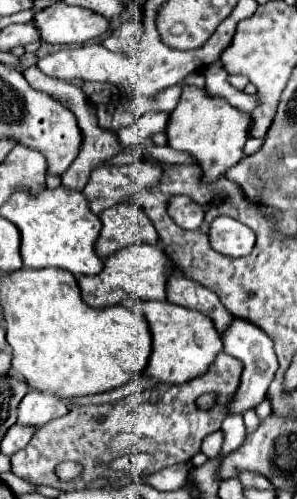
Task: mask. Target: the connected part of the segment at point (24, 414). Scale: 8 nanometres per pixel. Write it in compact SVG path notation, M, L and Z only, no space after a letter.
M28 391L18 407L18 423L26 427L42 427L52 419L64 417L66 413L68 407L56 395Z

